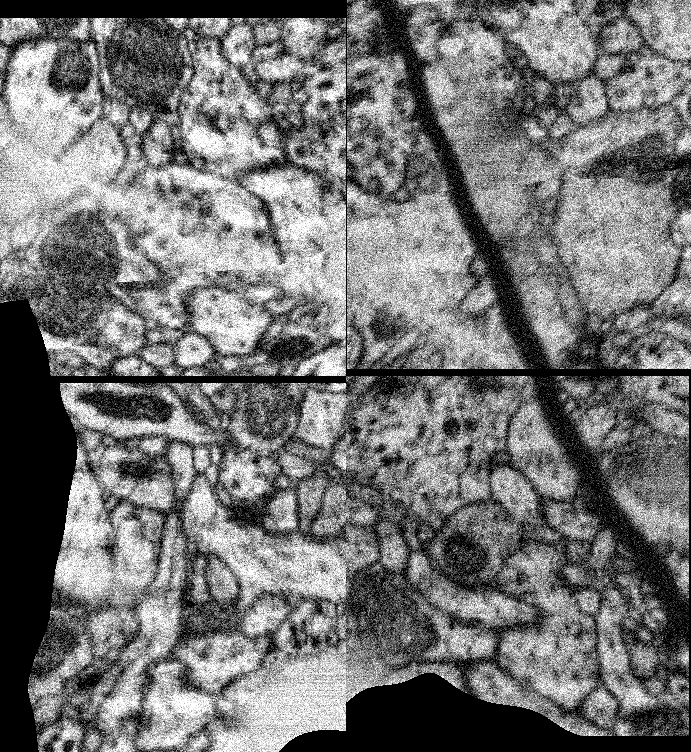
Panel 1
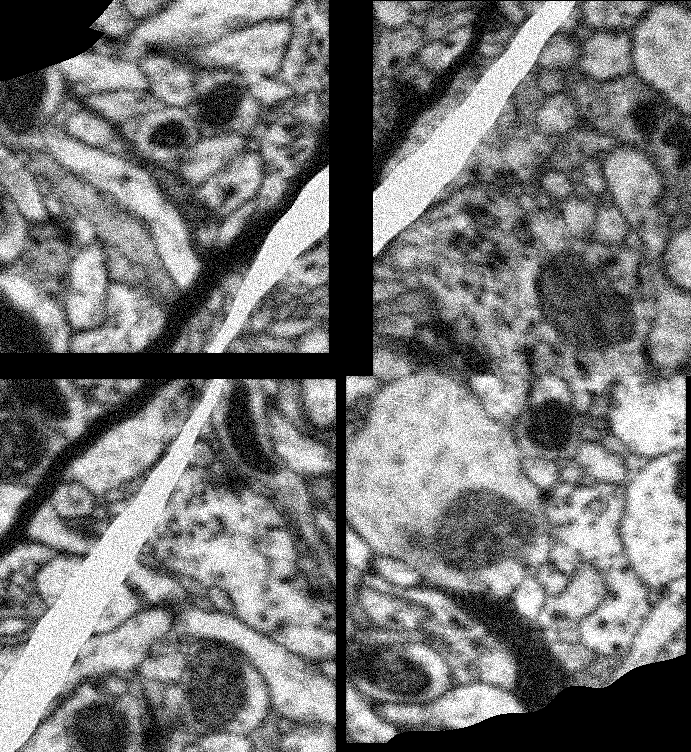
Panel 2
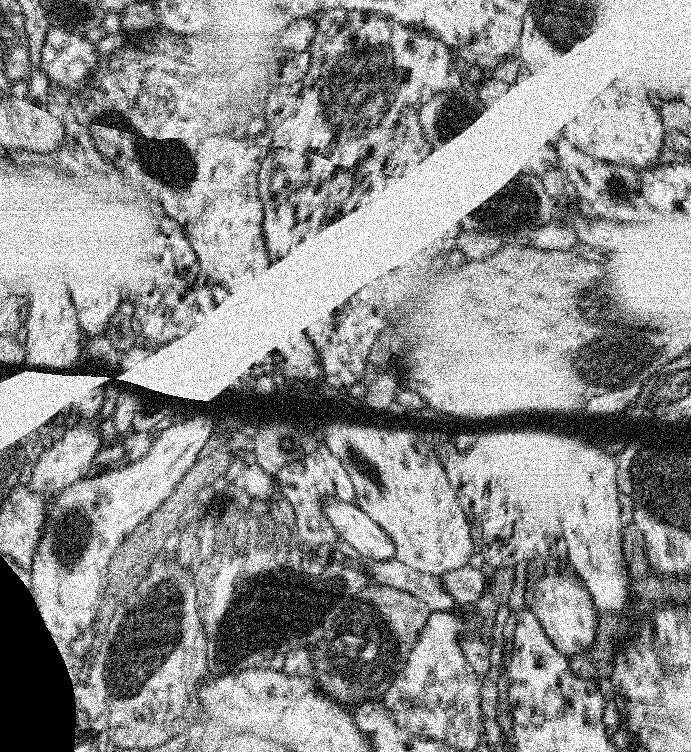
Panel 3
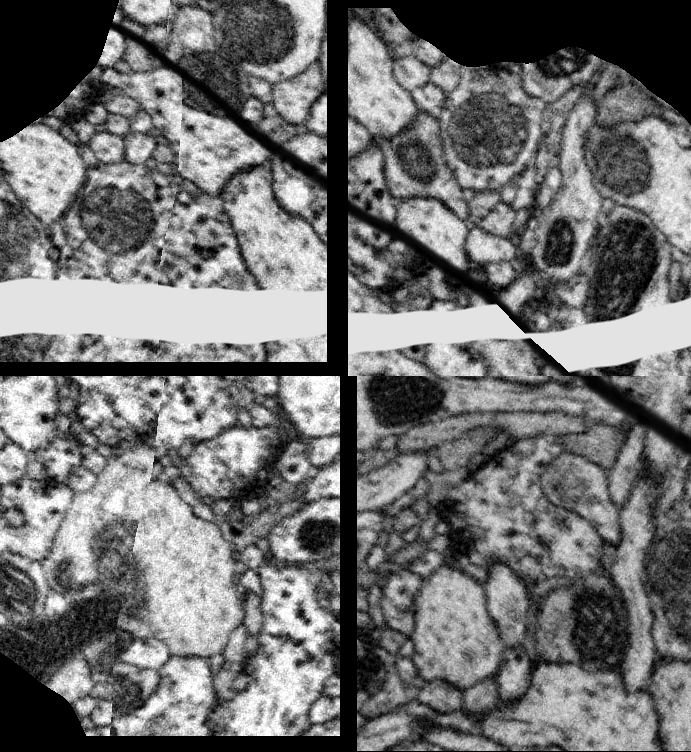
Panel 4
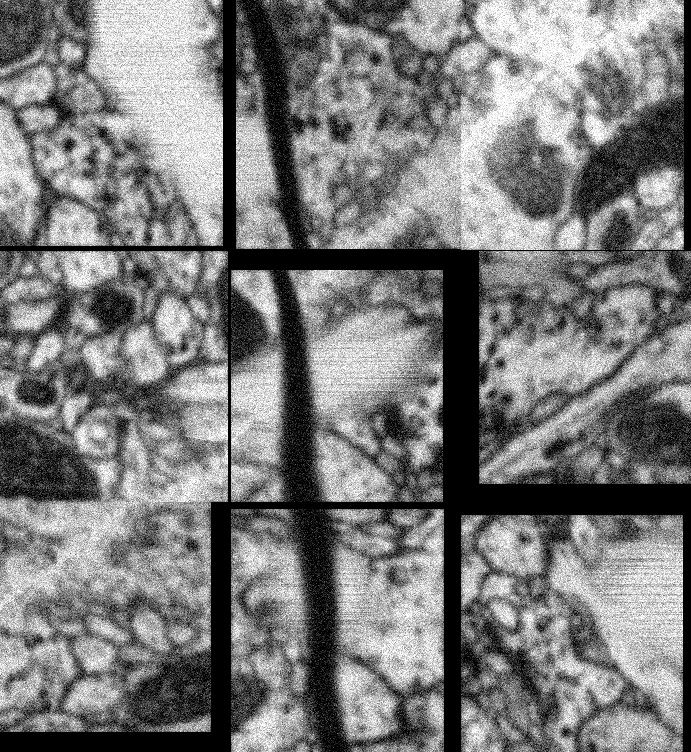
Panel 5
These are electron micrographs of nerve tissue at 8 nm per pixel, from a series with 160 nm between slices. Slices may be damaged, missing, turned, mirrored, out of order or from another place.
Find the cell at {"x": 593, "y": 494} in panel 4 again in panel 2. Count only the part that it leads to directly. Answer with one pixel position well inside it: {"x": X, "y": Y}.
{"x": 84, "y": 295}

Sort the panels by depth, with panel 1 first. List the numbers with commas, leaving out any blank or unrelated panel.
1, 4, 5, 2, 3

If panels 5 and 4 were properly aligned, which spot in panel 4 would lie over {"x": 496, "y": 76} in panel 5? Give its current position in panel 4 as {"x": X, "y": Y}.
{"x": 24, "y": 484}

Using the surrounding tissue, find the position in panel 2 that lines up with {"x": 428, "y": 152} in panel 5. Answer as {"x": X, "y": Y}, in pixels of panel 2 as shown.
{"x": 494, "y": 437}

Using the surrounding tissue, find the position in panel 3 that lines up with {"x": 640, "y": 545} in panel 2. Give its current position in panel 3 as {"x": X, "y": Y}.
{"x": 642, "y": 163}

